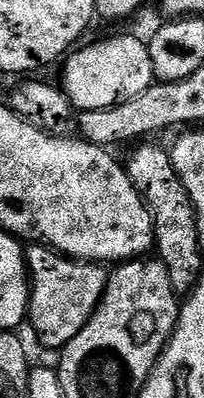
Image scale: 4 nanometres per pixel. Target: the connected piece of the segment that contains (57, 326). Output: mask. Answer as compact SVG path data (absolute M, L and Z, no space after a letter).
M42 243L28 244L25 256L31 282L29 325L35 328L43 349L62 350L95 313L99 300L107 289L108 270L99 263L64 257L50 245Z

